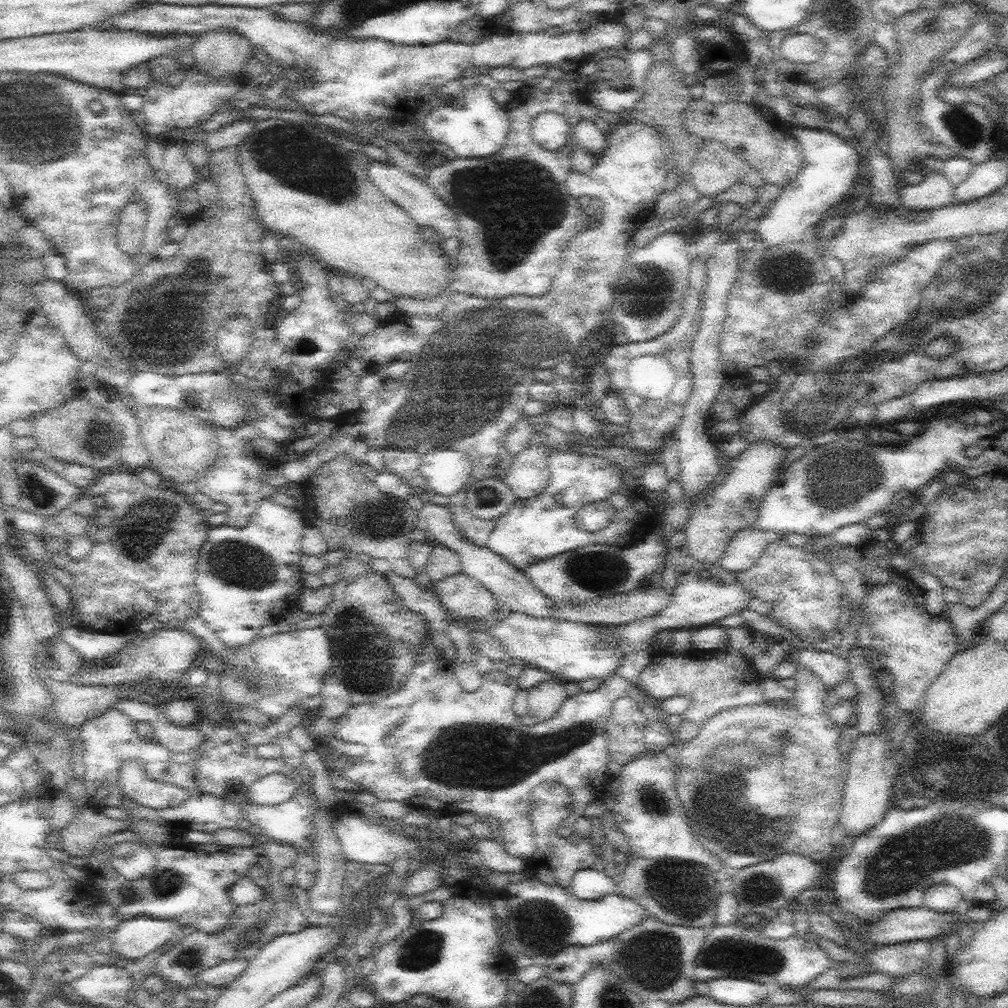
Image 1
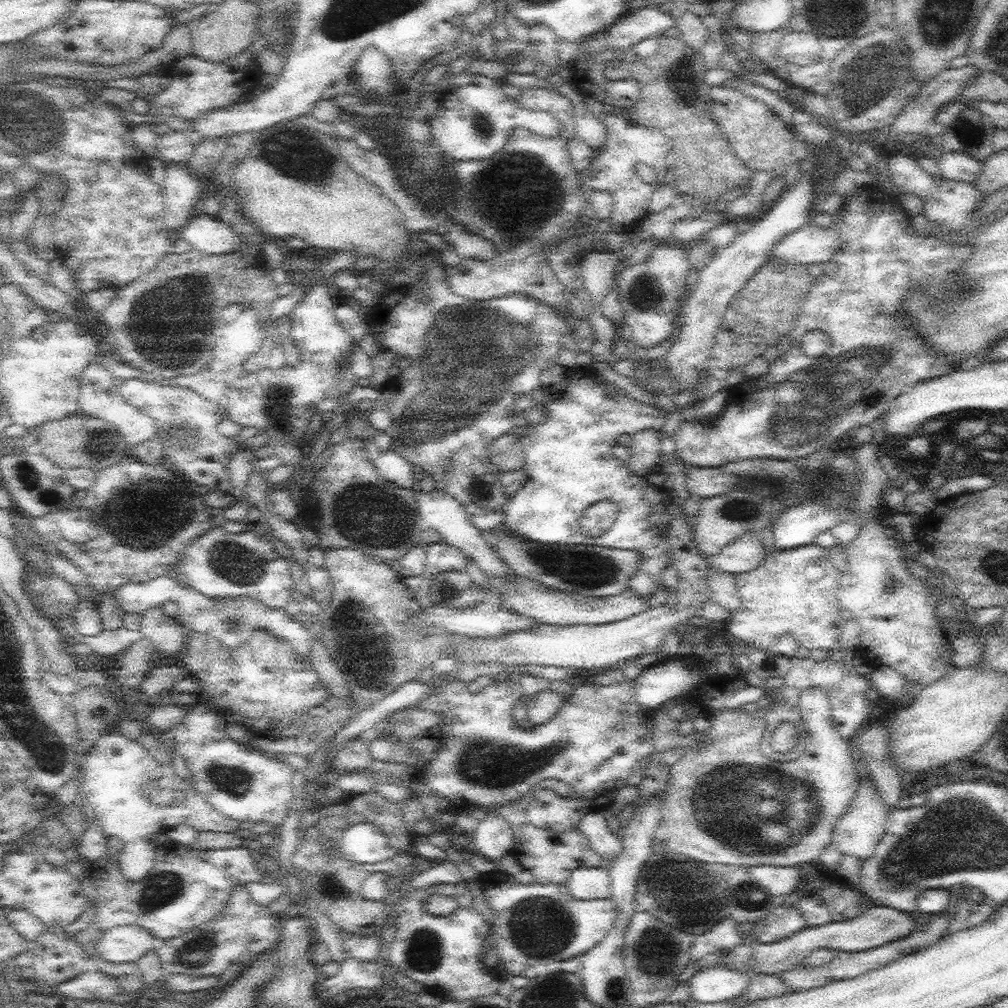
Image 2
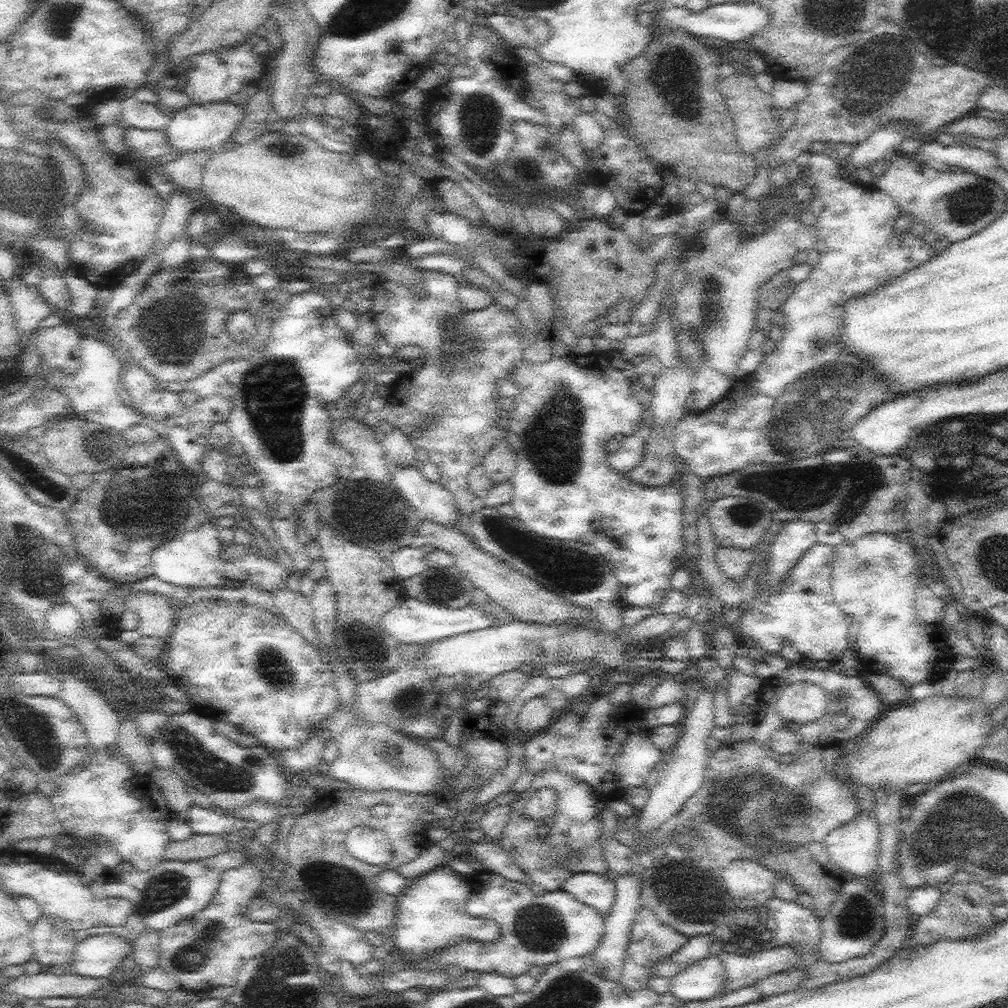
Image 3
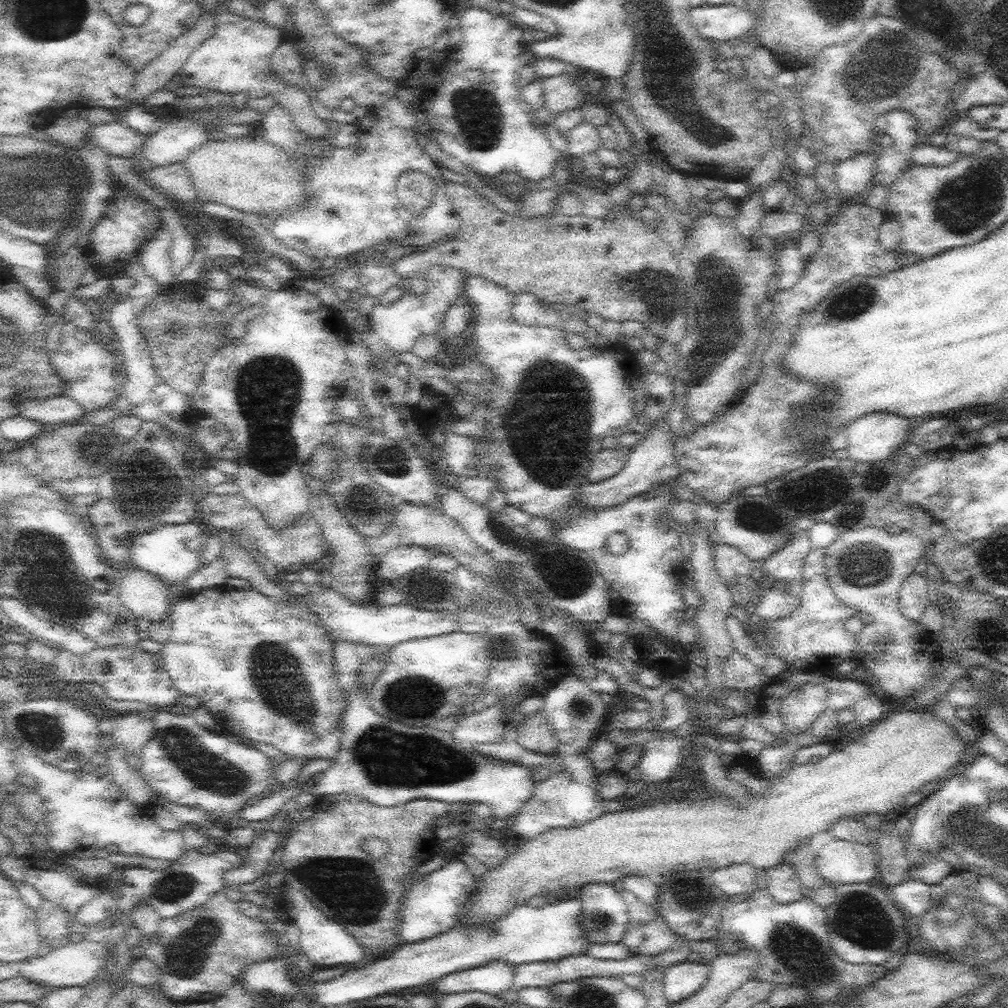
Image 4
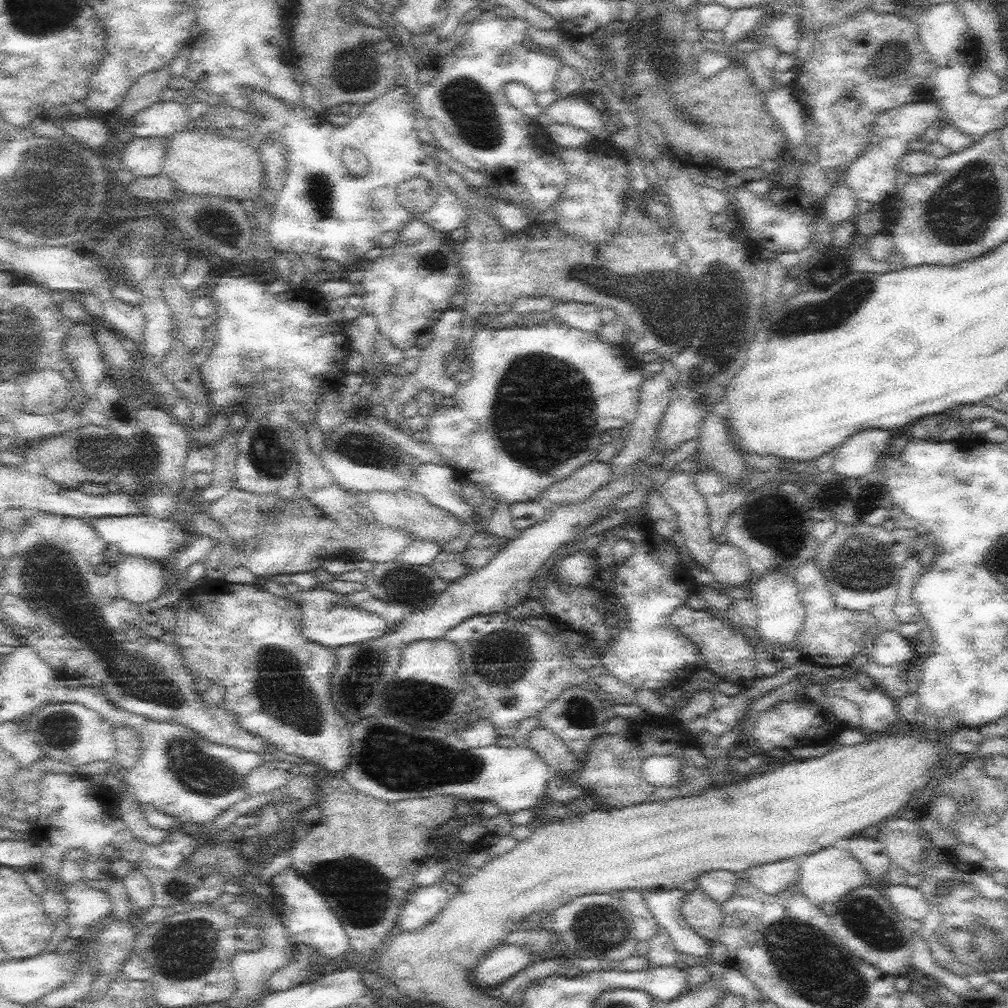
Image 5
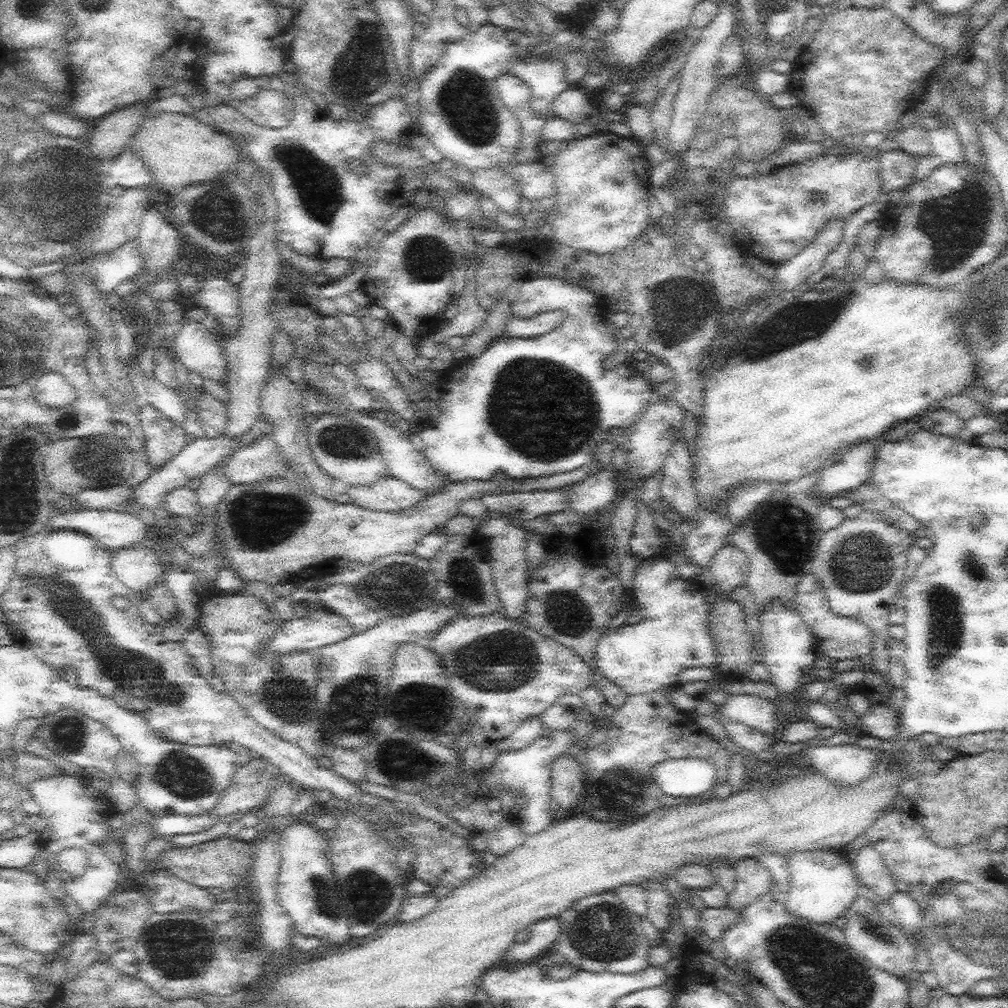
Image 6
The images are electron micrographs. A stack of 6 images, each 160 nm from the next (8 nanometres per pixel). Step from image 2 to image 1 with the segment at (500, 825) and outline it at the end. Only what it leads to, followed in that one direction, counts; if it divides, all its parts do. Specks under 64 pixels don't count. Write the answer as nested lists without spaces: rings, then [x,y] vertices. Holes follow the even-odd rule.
[[[498,839],[478,840],[479,855],[483,864],[492,872],[523,873],[526,870],[526,861],[513,857],[504,846],[504,842]]]

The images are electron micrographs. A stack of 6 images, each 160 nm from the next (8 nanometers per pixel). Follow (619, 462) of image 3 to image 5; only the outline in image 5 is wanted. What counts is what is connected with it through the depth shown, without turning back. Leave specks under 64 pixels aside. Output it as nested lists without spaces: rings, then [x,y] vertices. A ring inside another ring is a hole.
[[[594,459],[568,478],[549,486],[539,499],[544,499],[551,506],[579,503],[589,499],[595,490],[607,484],[611,478],[611,464]]]

